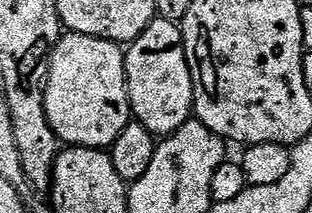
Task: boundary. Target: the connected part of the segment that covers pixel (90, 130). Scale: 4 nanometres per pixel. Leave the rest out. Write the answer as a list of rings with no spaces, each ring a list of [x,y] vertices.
[[[77,32],[61,35],[59,42],[53,46],[44,80],[44,109],[61,145],[108,150],[118,134],[133,123],[124,53],[125,49],[112,40]]]

